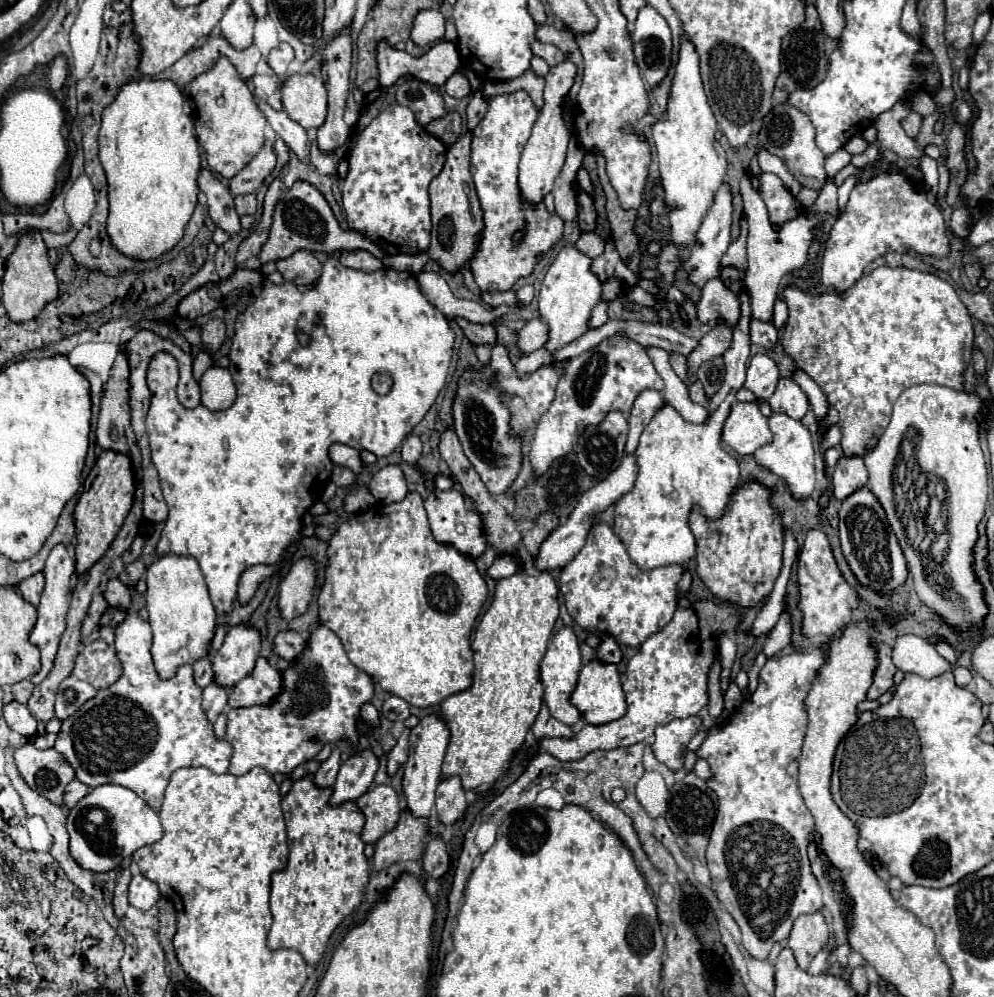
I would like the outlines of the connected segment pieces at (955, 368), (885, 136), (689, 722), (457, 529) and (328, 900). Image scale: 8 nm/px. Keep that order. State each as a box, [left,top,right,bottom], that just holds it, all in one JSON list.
[[782,266,974,456],[874,102,918,158],[654,716,702,770],[424,476,486,560],[268,774,368,966]]

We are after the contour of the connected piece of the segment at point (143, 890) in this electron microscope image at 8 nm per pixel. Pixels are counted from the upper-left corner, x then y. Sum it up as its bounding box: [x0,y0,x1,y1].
[128,874,160,912]

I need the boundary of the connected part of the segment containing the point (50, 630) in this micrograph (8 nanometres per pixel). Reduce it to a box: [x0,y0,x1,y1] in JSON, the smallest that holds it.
[30,546,76,684]

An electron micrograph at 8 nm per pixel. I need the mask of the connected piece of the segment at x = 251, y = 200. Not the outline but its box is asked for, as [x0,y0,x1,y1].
[234,194,256,216]

